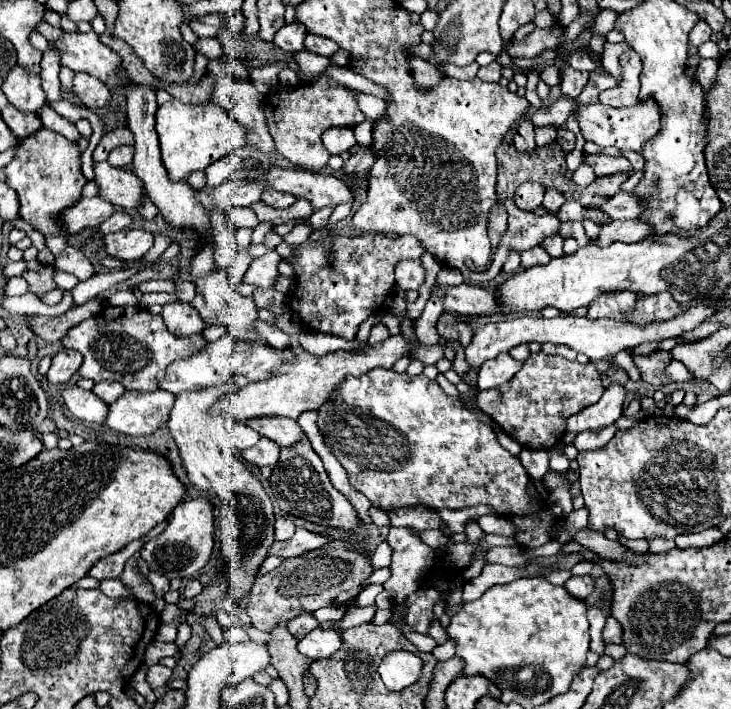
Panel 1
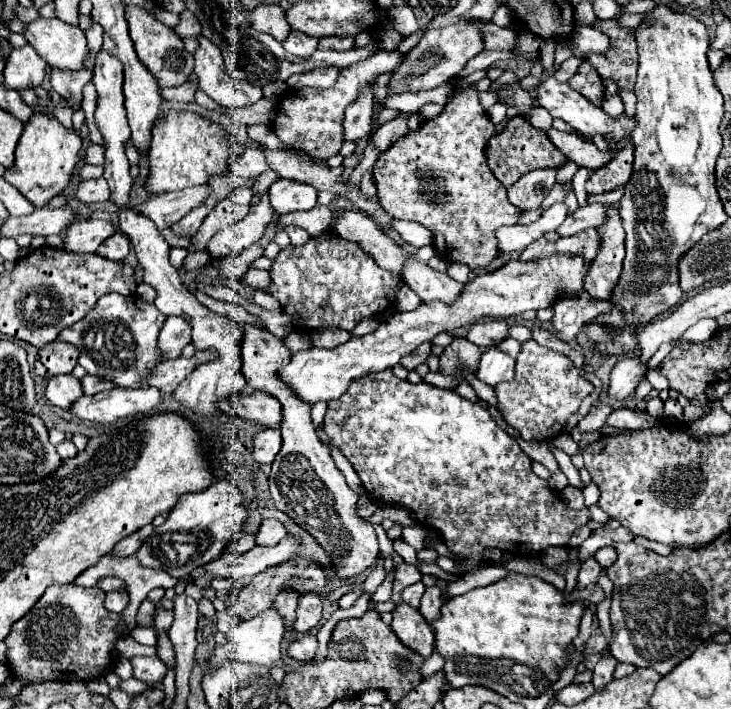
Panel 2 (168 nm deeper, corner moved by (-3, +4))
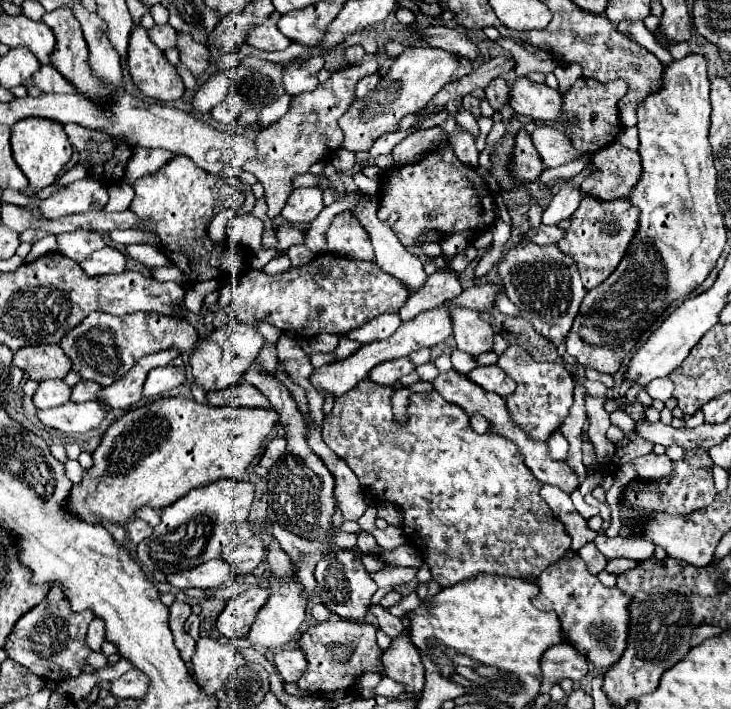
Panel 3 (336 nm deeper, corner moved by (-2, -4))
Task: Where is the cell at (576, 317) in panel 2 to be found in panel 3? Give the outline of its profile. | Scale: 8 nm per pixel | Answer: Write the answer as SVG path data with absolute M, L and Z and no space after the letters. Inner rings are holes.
M519 243L499 263L499 275L507 297L519 307L523 319L527 319L537 333L551 339L553 345L563 343L585 297L575 259L557 245L541 247L535 243Z

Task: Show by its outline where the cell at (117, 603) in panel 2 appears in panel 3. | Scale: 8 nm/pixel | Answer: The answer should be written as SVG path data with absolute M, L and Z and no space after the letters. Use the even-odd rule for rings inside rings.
M95 617L95 619L91 621L91 625L89 625L87 645L89 645L93 651L97 651L97 649L101 647L103 639L105 639L105 621L103 621L101 617Z

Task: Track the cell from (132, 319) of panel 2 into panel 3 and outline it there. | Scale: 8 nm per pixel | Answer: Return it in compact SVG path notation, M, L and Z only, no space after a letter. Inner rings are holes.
M95 311L81 325L77 325L67 337L61 339L61 349L65 355L73 361L73 371L81 375L81 379L89 379L99 383L101 387L109 387L115 381L119 381L131 367L137 363L137 359L161 351L161 347L187 347L193 349L193 345L199 341L197 329L179 317L169 317L161 313L131 313L125 317L115 317L109 313Z

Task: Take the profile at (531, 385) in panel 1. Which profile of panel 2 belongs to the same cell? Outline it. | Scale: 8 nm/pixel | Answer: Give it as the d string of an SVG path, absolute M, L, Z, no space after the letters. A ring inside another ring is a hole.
M536 341L520 345L520 367L516 367L514 381L496 385L498 405L508 425L516 427L526 441L550 441L562 433L566 419L578 411L582 399L592 393L594 385L578 375L578 369L562 353L540 347Z

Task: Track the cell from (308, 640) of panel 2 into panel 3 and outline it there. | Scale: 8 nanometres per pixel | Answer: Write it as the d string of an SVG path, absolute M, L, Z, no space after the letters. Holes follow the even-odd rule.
M283 649L275 653L275 667L281 673L283 681L297 681L309 667L309 663L303 649Z

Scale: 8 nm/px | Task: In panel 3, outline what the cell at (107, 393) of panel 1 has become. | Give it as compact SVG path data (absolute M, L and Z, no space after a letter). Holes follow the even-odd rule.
M79 381L79 383L73 387L71 401L75 401L75 403L95 401L99 389L101 389L101 385L97 385L97 383L93 383L93 381Z

